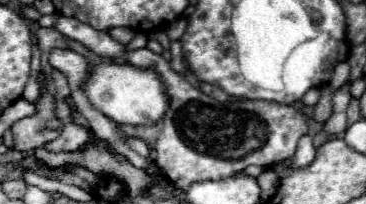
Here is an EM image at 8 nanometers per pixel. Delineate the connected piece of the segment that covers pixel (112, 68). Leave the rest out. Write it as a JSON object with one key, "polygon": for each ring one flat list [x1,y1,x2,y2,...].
{"polygon":[[99,63,81,85,91,105,119,125,157,125,163,121,171,97,155,69,141,69,131,63]]}

